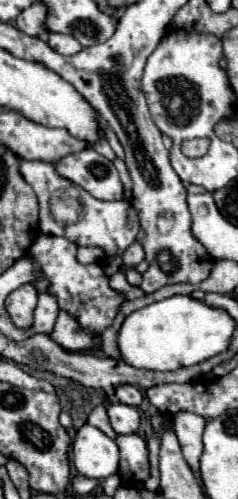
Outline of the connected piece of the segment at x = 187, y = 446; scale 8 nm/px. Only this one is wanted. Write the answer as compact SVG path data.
M177 412L177 414L173 414L173 428L179 438L187 464L191 466L193 474L199 478L199 458L201 458L201 450L203 450L201 434L205 428L205 418L201 418L199 414L193 414L193 412Z

